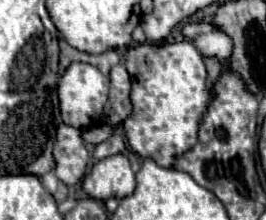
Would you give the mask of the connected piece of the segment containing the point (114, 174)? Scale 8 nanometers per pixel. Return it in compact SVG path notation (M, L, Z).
M111 155L101 159L83 179L83 191L97 201L105 201L109 197L123 199L131 195L133 189L135 173L131 171L129 159L125 155Z

